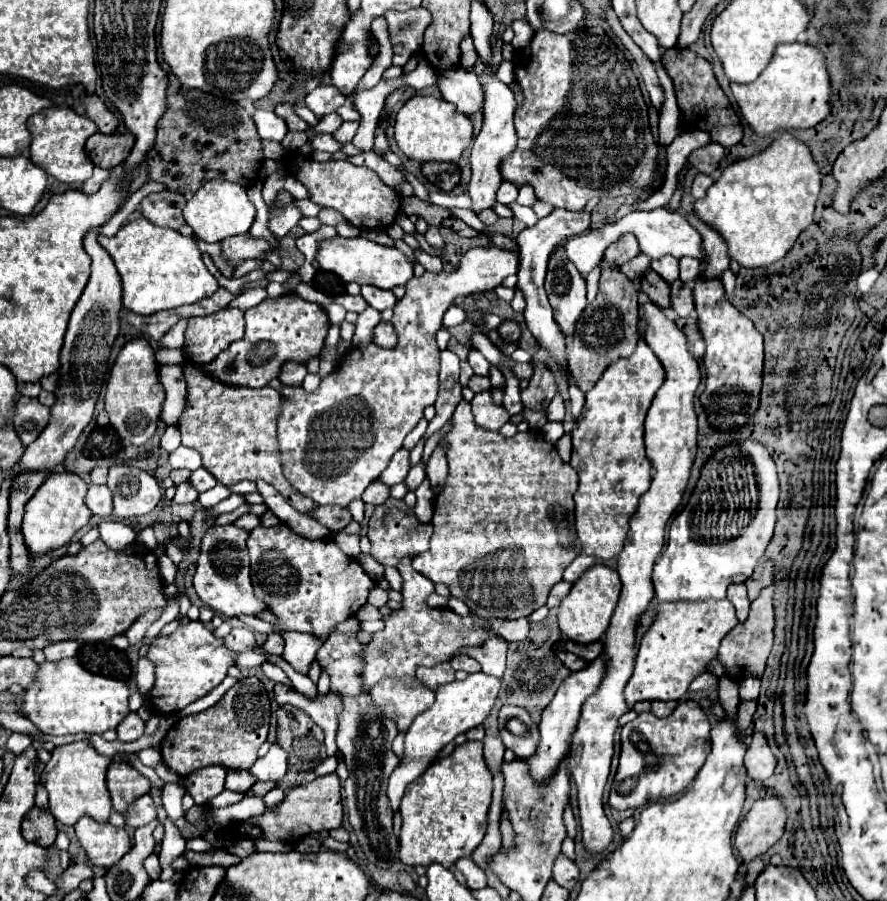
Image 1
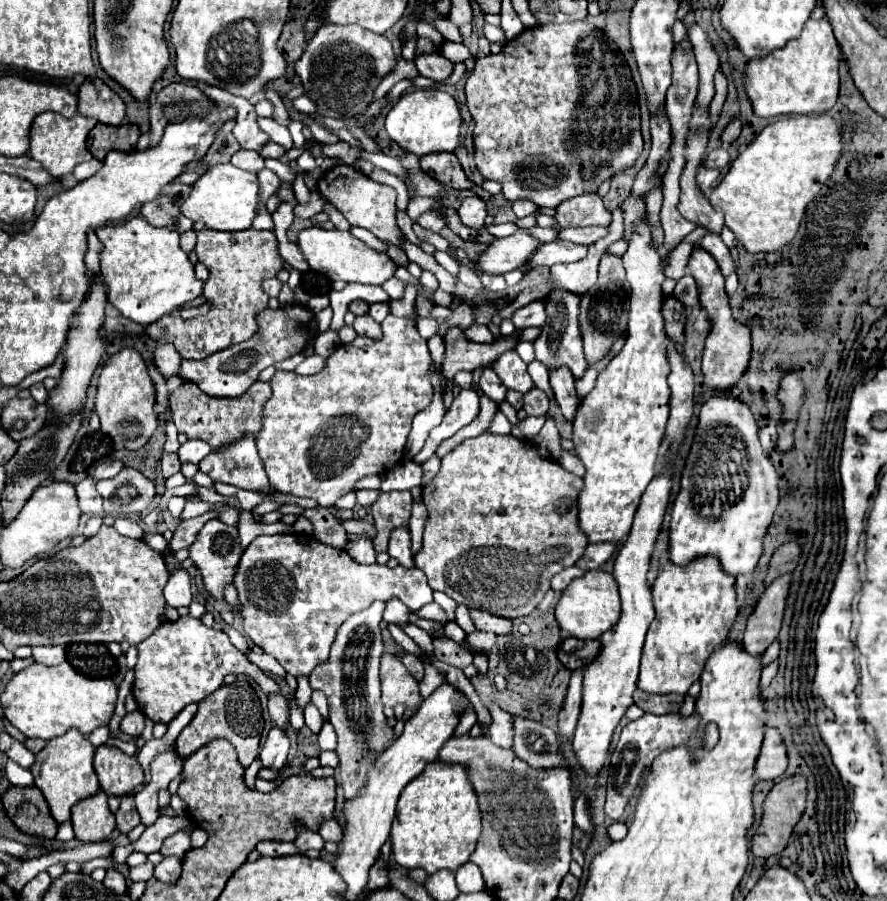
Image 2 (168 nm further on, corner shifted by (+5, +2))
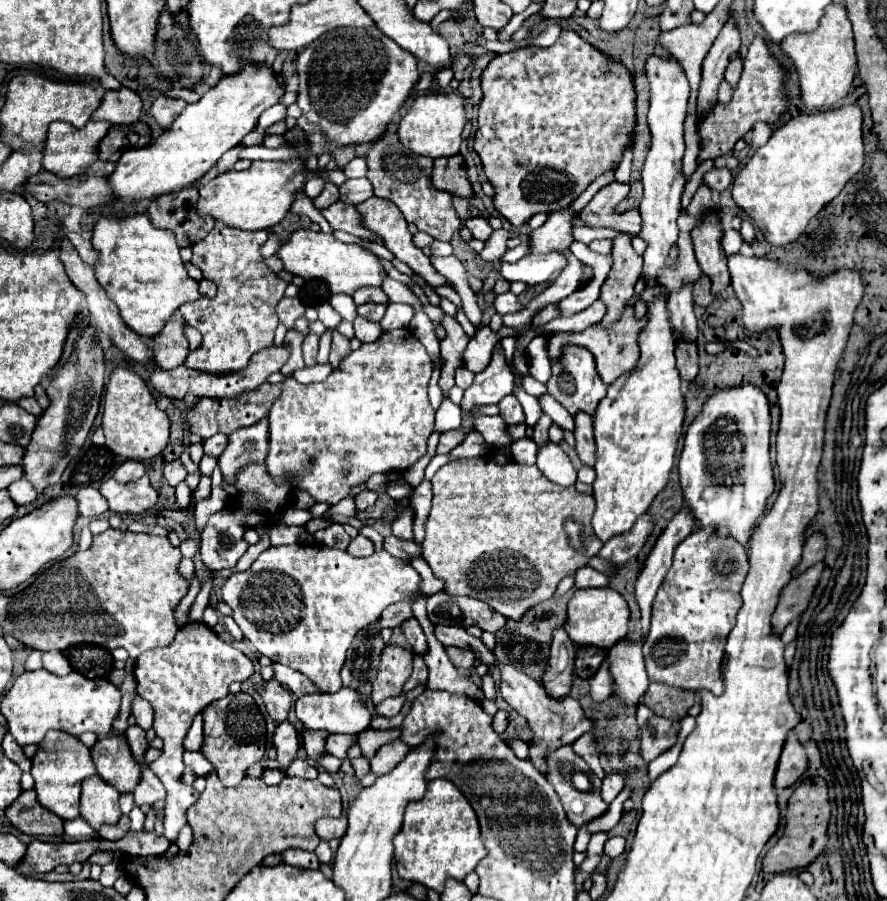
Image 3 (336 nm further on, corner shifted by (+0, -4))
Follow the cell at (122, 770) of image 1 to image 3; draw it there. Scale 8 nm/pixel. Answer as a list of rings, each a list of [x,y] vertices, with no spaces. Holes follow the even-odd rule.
[[[109,731],[107,735],[99,737],[91,747],[91,753],[97,773],[109,785],[113,785],[119,793],[129,793],[135,789],[141,777],[141,767],[137,767],[123,733]]]

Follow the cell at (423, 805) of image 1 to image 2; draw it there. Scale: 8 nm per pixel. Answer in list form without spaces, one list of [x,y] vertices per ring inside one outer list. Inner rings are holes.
[[[434,761],[420,777],[410,781],[400,799],[392,823],[392,853],[398,865],[406,869],[422,867],[428,875],[450,869],[456,871],[468,861],[482,833],[482,813],[476,789],[468,779],[466,765]]]

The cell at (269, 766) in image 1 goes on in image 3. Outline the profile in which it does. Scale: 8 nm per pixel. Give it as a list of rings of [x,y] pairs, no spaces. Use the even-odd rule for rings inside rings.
[[[283,721],[277,725],[273,735],[273,747],[277,749],[279,767],[289,767],[289,763],[295,759],[299,751],[299,741],[301,741],[301,731],[293,723]]]

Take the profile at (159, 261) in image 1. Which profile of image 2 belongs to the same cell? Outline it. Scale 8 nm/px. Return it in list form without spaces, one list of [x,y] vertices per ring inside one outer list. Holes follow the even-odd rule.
[[[134,217],[118,225],[100,227],[96,229],[96,235],[104,243],[104,249],[100,251],[100,267],[108,287],[108,301],[122,317],[150,325],[162,315],[168,315],[176,307],[202,295],[204,283],[196,279],[194,265],[190,263],[188,253],[180,247],[180,235],[176,231],[158,229],[142,217]]]

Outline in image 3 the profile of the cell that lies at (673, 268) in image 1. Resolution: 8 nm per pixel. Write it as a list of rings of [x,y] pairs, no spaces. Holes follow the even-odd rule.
[[[725,229],[725,235],[723,235],[723,243],[721,245],[723,245],[723,249],[725,249],[727,255],[733,255],[733,253],[739,253],[741,251],[741,247],[745,245],[745,241],[743,241],[743,237],[741,237],[739,231]]]

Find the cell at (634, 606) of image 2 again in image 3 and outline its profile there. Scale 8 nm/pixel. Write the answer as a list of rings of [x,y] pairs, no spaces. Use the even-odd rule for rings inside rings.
[[[623,639],[623,643],[615,645],[609,649],[609,665],[611,665],[611,673],[613,673],[613,681],[615,681],[615,691],[613,695],[617,695],[621,701],[629,703],[629,705],[637,705],[641,703],[647,687],[649,687],[649,679],[645,673],[645,663],[643,663],[643,647],[645,639]]]

